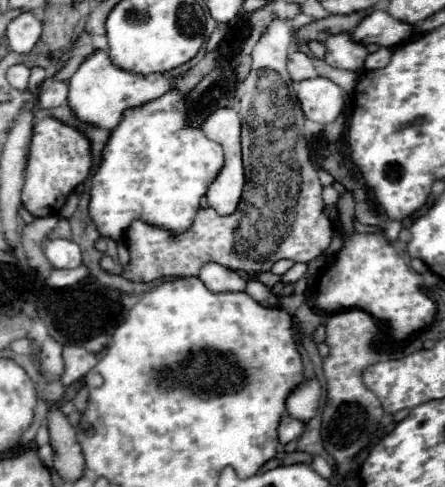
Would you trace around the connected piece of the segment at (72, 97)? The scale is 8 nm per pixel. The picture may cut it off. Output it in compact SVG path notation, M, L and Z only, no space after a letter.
M95 51L91 57L83 61L83 65L77 69L77 73L69 79L69 97L67 105L75 113L75 117L83 123L89 123L93 127L101 129L115 129L123 111L129 107L139 107L147 101L153 101L161 97L165 91L173 87L175 79L161 75L157 81L147 81L139 73L123 71L109 59L107 51Z

